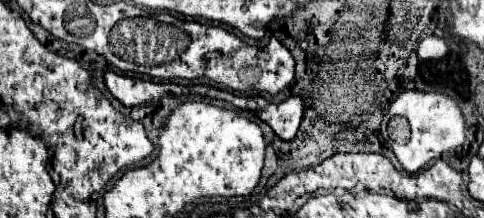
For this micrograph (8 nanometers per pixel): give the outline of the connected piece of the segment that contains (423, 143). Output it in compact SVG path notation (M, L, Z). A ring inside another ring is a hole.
M405 90L399 94L399 98L389 106L389 112L381 123L380 134L387 138L387 126L393 116L403 116L409 120L411 126L411 138L407 144L395 144L393 152L397 160L401 162L403 170L409 174L419 172L423 166L427 166L433 160L439 160L445 152L451 152L465 144L467 138L467 124L461 114L461 108L455 104L453 98L437 92L417 92L417 90Z

